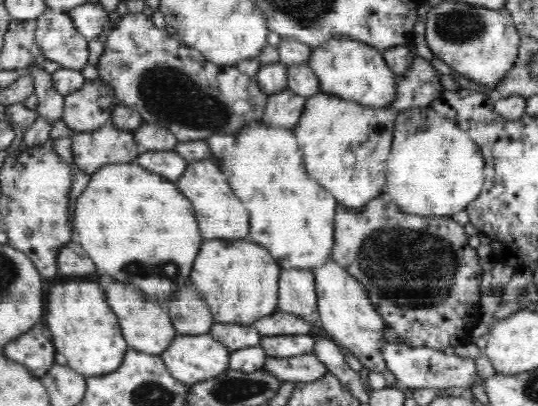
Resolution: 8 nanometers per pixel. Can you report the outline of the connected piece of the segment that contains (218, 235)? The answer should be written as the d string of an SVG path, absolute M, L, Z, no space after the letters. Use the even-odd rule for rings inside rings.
M214 159L188 163L183 176L179 176L175 182L180 191L190 198L205 241L241 240L247 239L249 234L250 218L246 205L227 182L227 176L221 172Z

